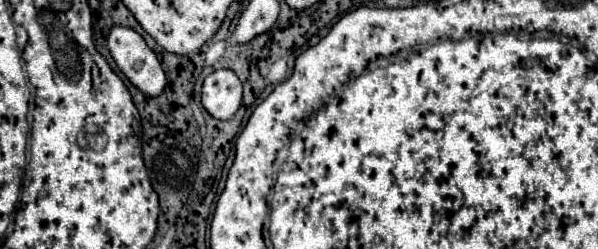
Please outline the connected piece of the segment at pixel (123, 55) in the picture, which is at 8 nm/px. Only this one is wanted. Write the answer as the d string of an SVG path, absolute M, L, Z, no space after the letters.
M111 26L107 48L127 80L143 94L159 96L163 92L165 72L139 32L127 26Z

